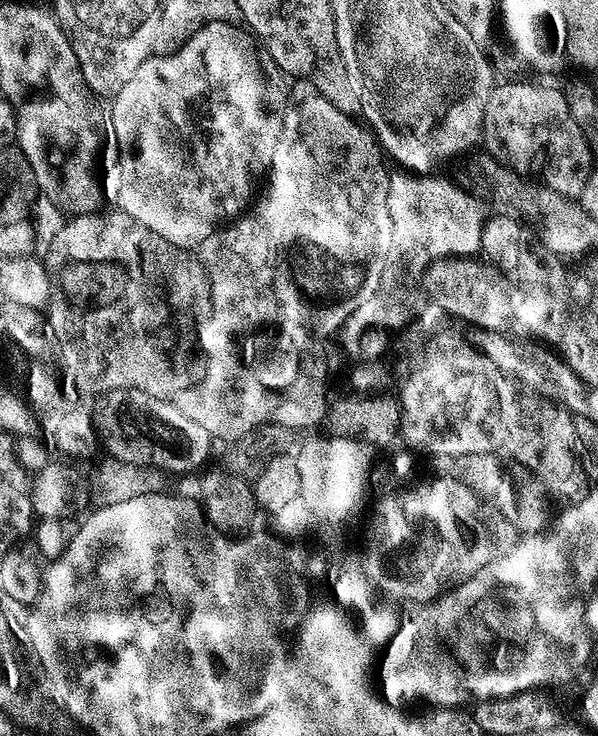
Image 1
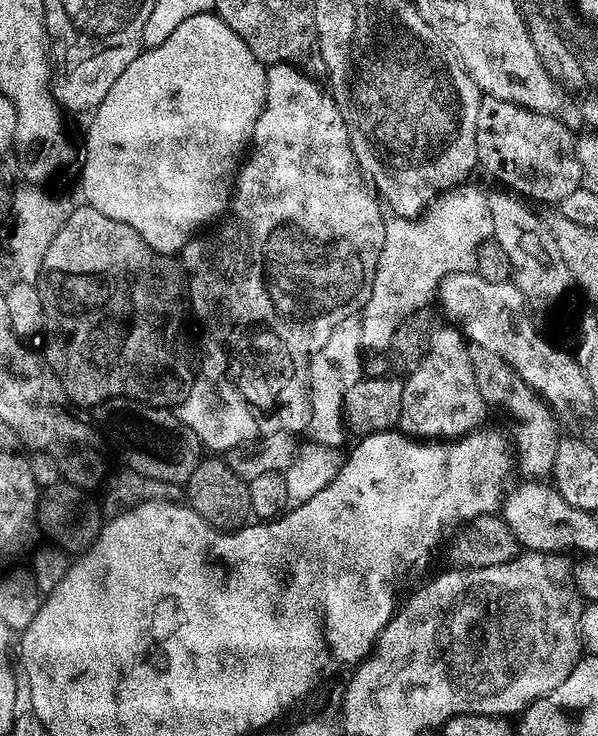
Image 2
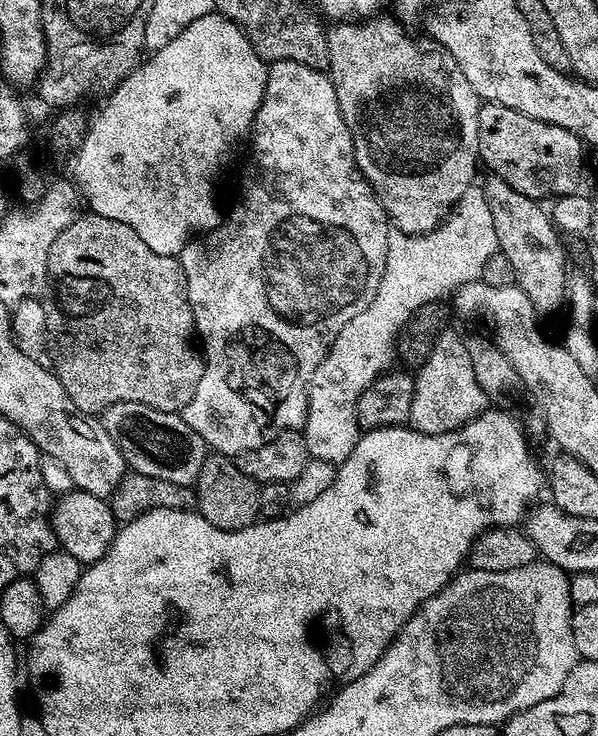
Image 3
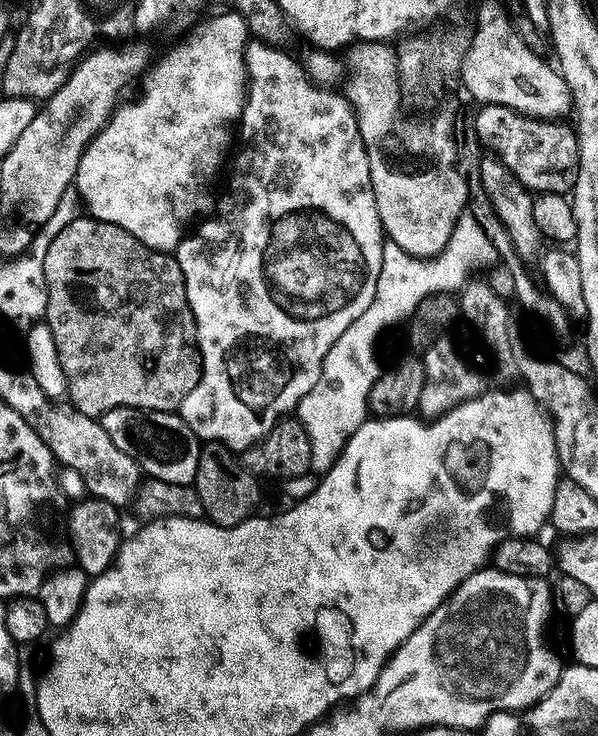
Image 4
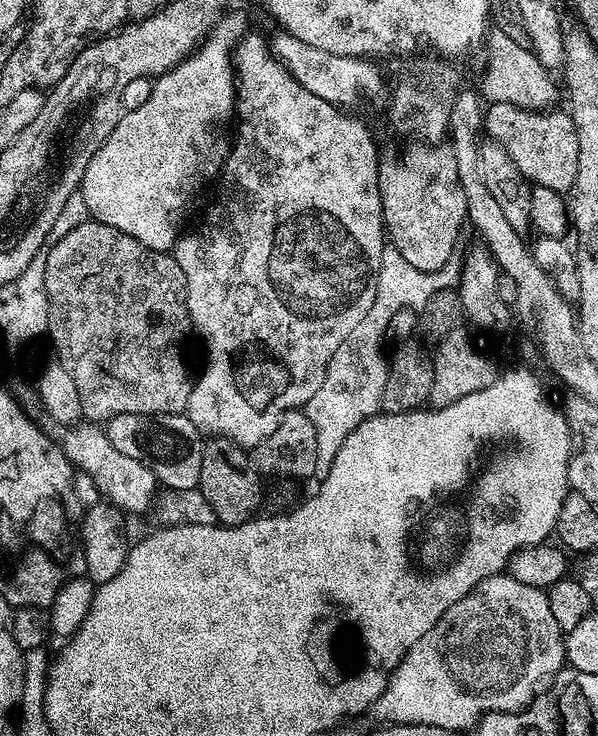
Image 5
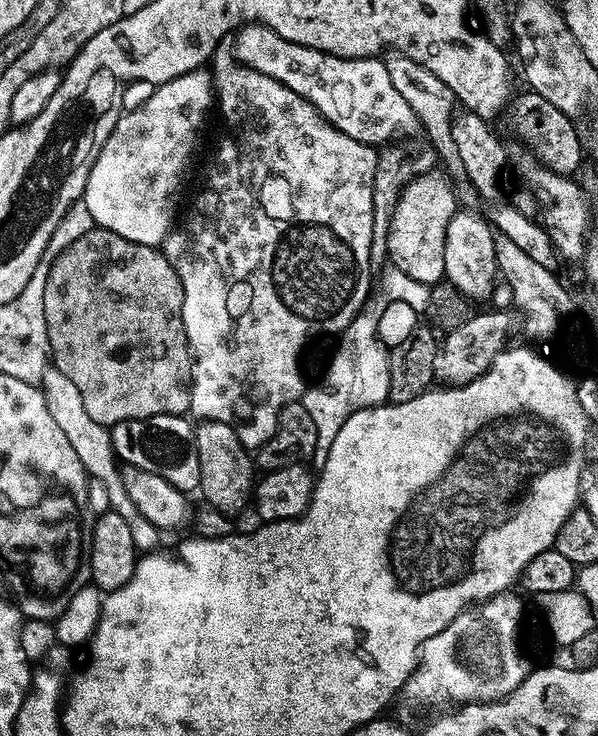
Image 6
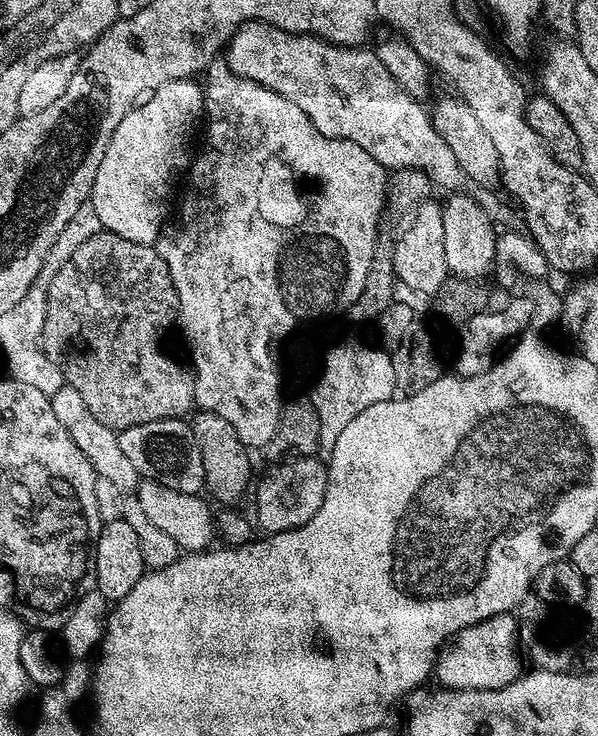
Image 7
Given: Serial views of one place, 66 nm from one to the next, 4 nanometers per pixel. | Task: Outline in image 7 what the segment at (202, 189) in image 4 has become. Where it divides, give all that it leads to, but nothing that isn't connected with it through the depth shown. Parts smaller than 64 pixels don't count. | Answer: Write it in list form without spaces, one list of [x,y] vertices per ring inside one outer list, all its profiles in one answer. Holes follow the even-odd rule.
[[[195,79],[166,82],[143,102],[127,109],[122,122],[118,122],[102,166],[98,166],[90,197],[104,230],[130,238],[130,242],[155,245],[159,240],[165,227],[172,175],[183,162],[192,127],[204,111],[204,90],[196,83]]]

